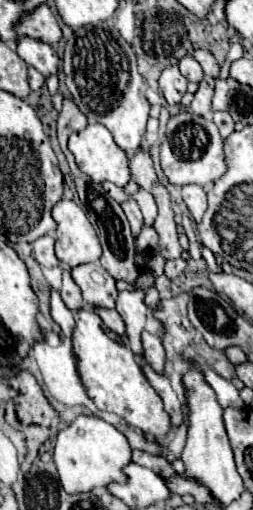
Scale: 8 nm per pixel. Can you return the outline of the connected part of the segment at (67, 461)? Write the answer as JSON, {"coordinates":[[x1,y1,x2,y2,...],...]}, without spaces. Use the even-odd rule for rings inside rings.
{"coordinates":[[78,416,70,426,66,426,56,436,54,462,60,485,68,494,92,492,94,488,106,488,112,482,126,484,124,468,132,462,132,448,128,446,126,436,96,416]]}

